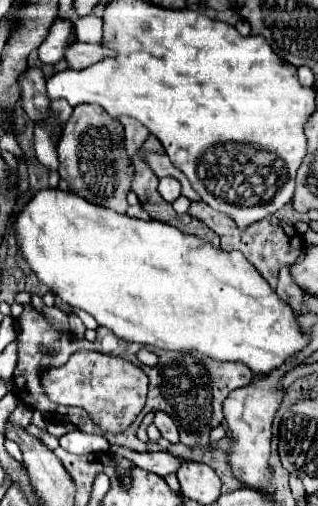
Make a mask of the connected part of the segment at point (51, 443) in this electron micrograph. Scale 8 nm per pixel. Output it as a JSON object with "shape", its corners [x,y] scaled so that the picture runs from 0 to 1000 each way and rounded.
{"shape":[[[94,838],[91,842],[85,842],[79,846],[79,850],[94,860],[110,862],[113,866],[119,866],[126,870],[135,870],[135,875],[142,877],[142,881],[154,889],[170,891],[179,883],[186,883],[186,870],[182,870],[182,866],[157,860],[145,852],[132,852],[129,848],[123,848],[110,840]]]}

